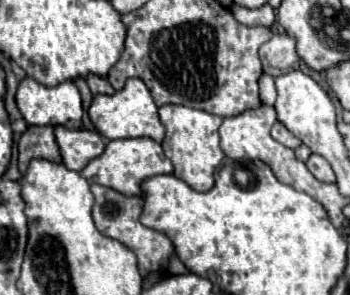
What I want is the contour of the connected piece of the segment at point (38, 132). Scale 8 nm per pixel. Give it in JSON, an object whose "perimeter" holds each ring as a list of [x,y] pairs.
{"perimeter":[[[28,126],[18,140],[18,168],[24,174],[32,158],[62,162],[52,126]]]}

